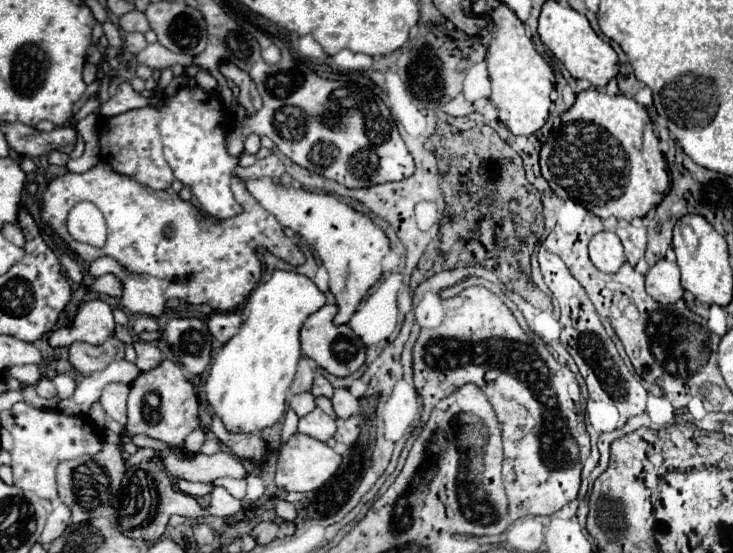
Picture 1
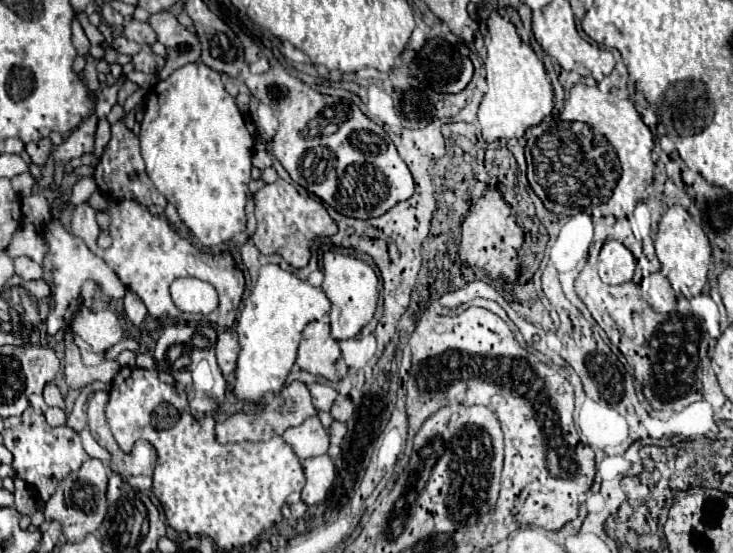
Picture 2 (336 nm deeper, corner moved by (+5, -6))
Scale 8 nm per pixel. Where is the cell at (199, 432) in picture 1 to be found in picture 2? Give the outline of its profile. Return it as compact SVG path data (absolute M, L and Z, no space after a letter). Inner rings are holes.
M291 382L279 394L275 394L271 398L271 402L267 406L263 406L263 410L259 410L255 414L237 412L237 414L229 416L225 422L217 424L215 430L217 430L219 442L241 442L241 440L263 442L263 440L269 440L273 436L283 434L291 426L299 426L303 420L307 420L311 416L317 416L317 410L311 402L311 394L309 394L307 386L303 382Z

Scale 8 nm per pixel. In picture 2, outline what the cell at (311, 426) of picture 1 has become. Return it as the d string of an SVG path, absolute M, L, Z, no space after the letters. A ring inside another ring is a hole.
M317 416L307 418L303 424L295 428L287 428L283 438L301 460L327 454L327 448L329 448L329 436Z

